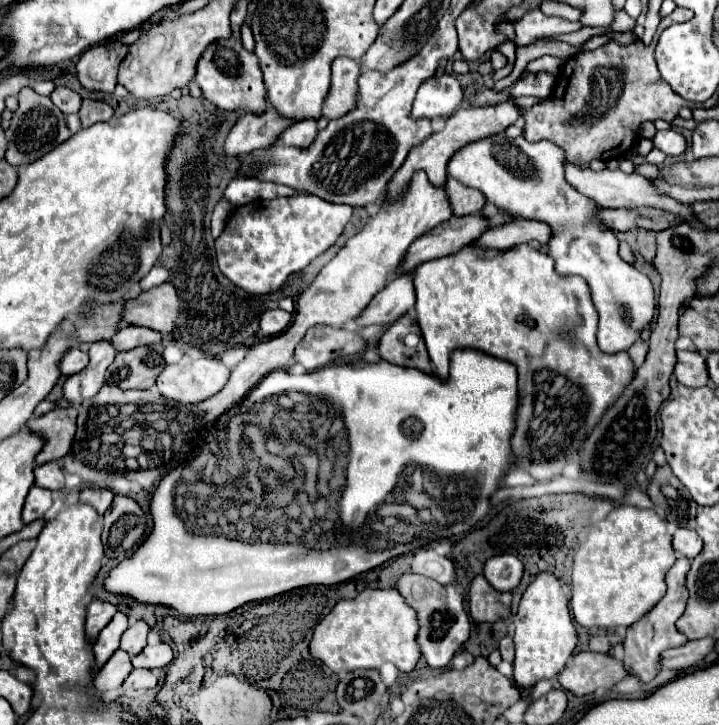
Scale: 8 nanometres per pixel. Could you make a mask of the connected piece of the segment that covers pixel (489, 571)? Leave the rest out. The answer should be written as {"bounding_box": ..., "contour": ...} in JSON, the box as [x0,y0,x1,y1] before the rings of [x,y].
{"bounding_box":[483,554,523,592],"contour":[[[499,554],[485,562],[483,574],[495,590],[507,592],[519,584],[523,574],[523,564],[513,554]]]}

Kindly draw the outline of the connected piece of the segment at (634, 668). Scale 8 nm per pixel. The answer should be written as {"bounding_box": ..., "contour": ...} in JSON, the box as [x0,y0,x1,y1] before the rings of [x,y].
{"bounding_box":[623,556,691,682],"contour":[[[679,556],[677,562],[667,570],[665,582],[667,582],[667,594],[653,606],[653,610],[649,610],[641,620],[637,620],[635,624],[631,624],[627,628],[627,642],[625,642],[625,656],[623,662],[627,664],[627,668],[631,670],[631,674],[637,674],[641,678],[641,682],[651,682],[659,672],[659,654],[667,648],[675,648],[681,646],[683,642],[687,642],[687,638],[675,628],[675,620],[683,614],[685,604],[687,604],[687,588],[685,588],[685,574],[689,572],[689,564],[691,560],[685,556]]]}

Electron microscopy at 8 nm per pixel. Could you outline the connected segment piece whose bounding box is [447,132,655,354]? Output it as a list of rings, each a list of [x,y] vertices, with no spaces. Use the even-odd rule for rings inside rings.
[[[501,132],[475,140],[455,152],[447,164],[447,174],[471,188],[479,188],[487,196],[487,202],[507,214],[551,224],[555,236],[551,236],[547,250],[555,260],[557,272],[577,274],[591,288],[591,300],[599,314],[599,348],[605,354],[627,352],[655,314],[653,286],[645,274],[619,258],[619,242],[613,232],[603,232],[599,224],[587,224],[587,220],[591,220],[591,208],[597,206],[593,200],[579,196],[579,192],[563,180],[563,160],[565,156],[555,144],[531,144],[523,136],[511,140]]]

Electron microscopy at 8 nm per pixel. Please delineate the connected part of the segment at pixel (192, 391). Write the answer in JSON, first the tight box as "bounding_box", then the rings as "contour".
{"bounding_box":[157,356,231,404],"contour":[[[183,356],[177,364],[165,366],[165,370],[157,376],[157,388],[165,398],[171,398],[175,402],[199,404],[199,402],[215,396],[227,384],[229,374],[231,374],[231,370],[215,358],[197,358],[197,360],[193,360],[189,356]]]}

